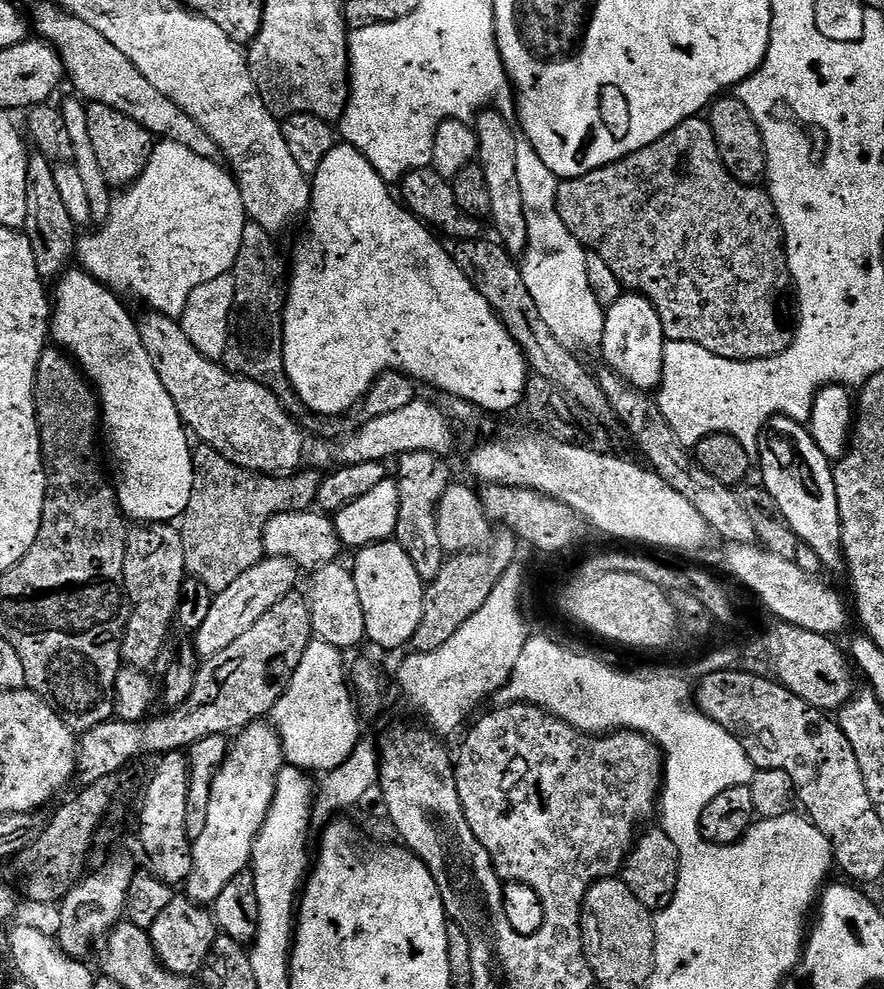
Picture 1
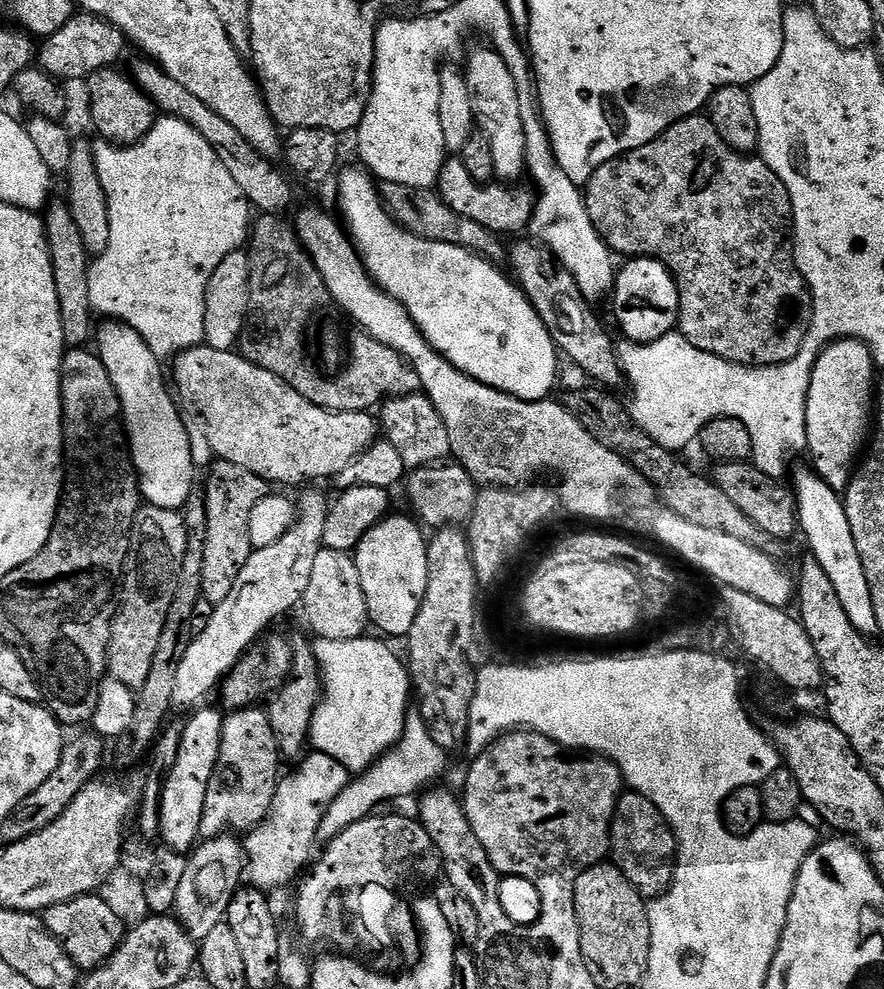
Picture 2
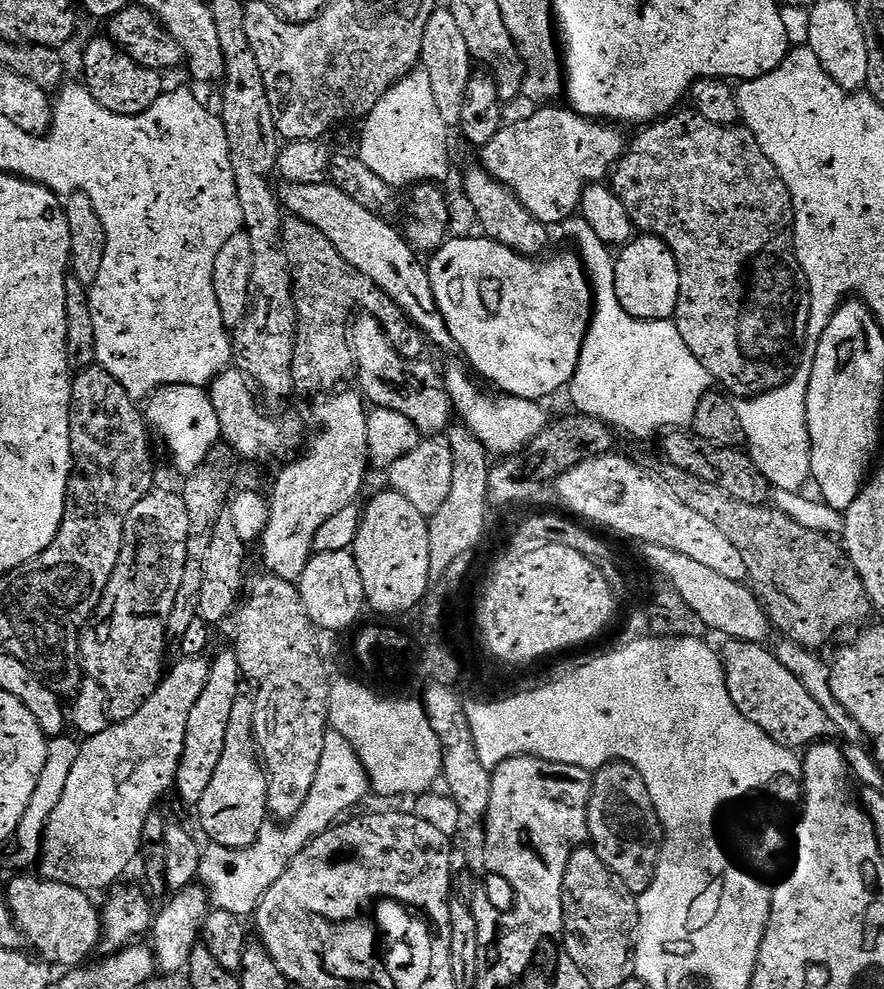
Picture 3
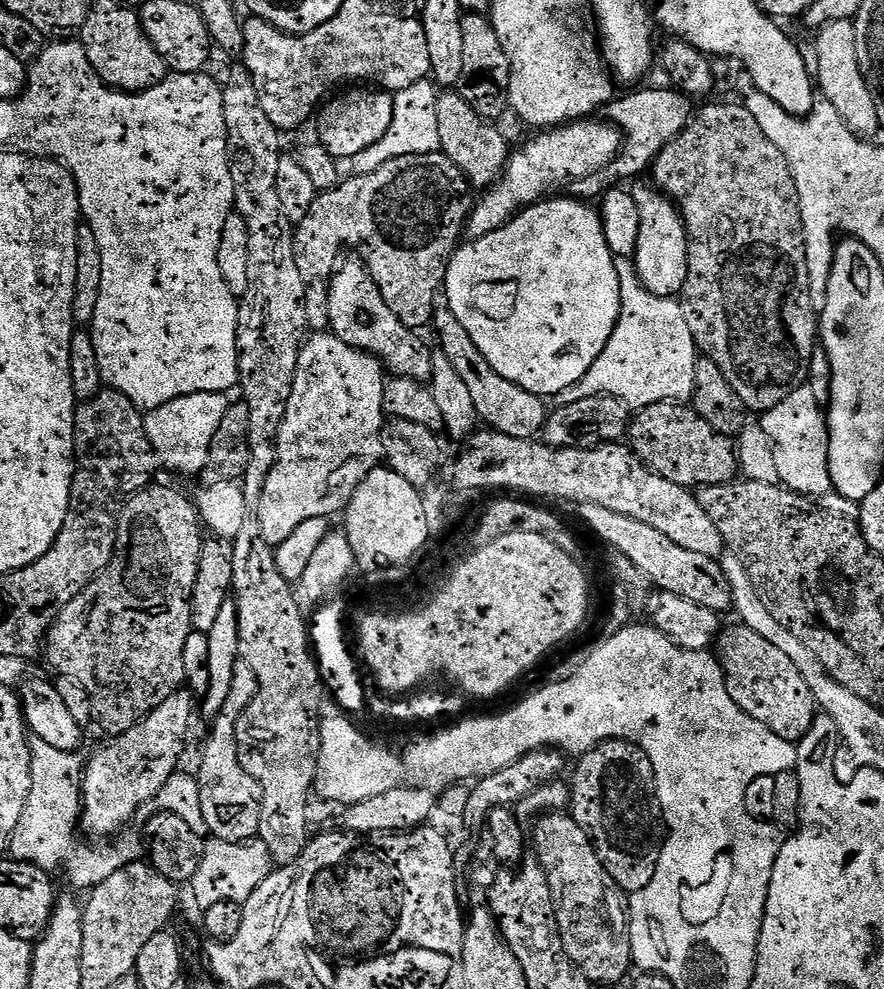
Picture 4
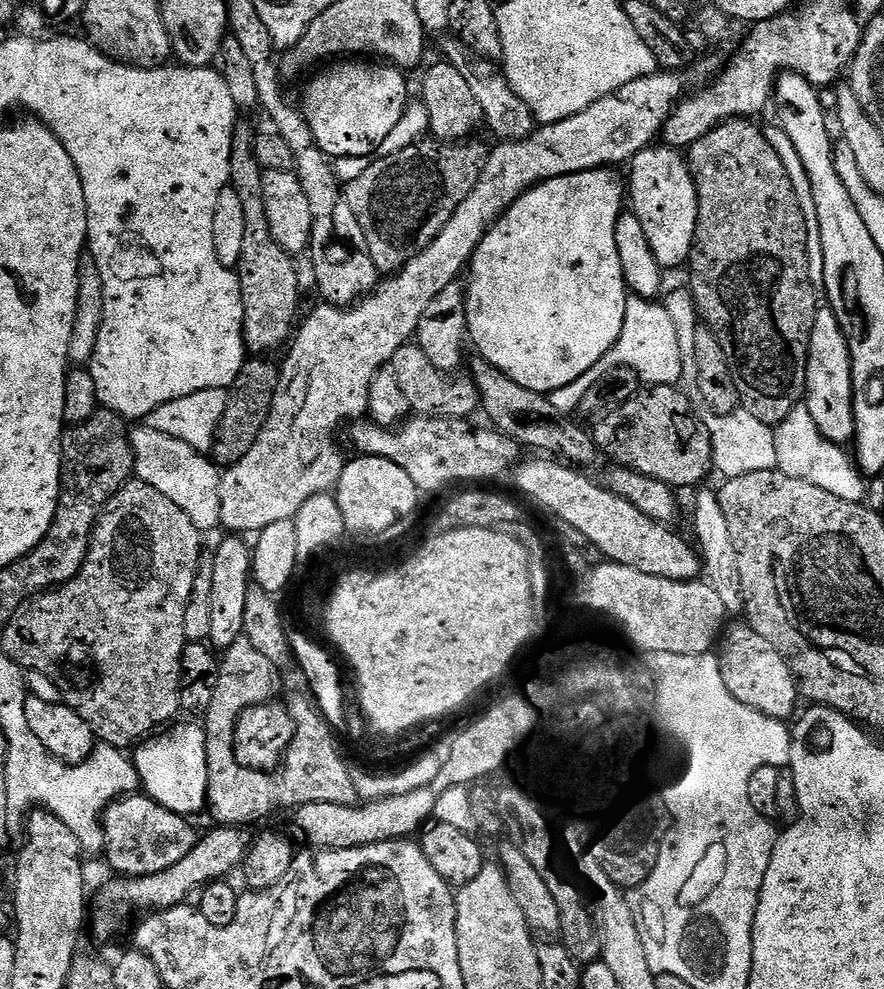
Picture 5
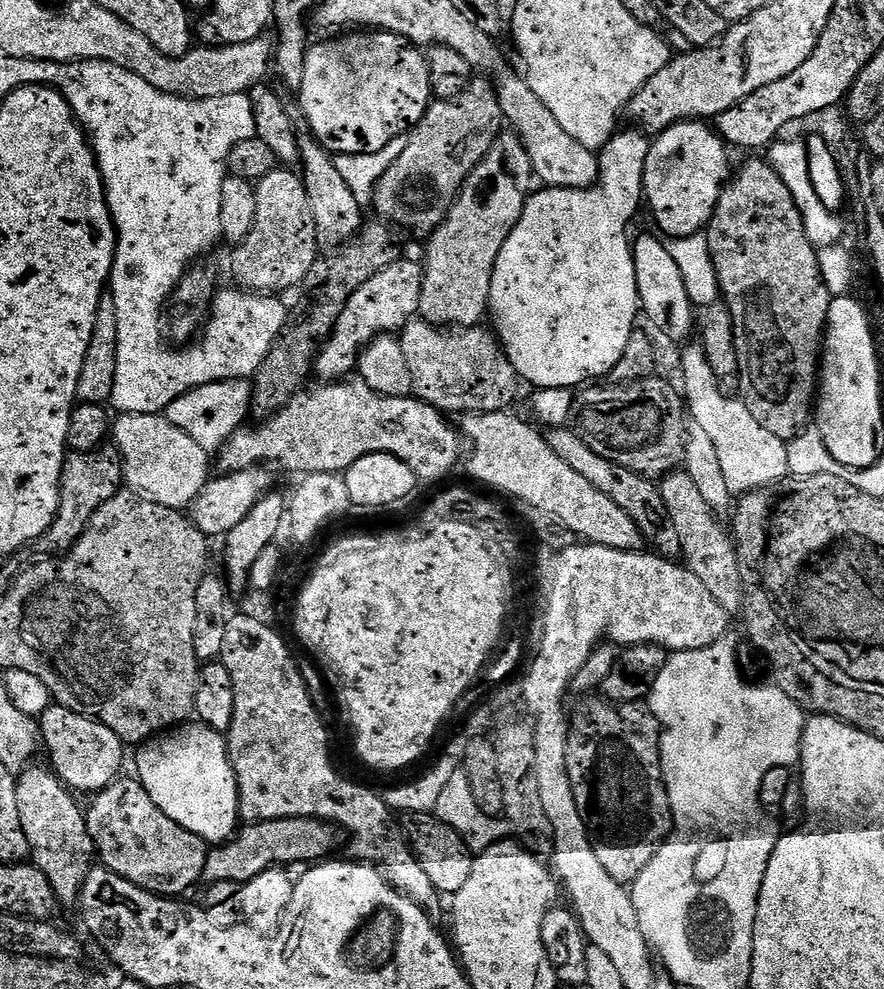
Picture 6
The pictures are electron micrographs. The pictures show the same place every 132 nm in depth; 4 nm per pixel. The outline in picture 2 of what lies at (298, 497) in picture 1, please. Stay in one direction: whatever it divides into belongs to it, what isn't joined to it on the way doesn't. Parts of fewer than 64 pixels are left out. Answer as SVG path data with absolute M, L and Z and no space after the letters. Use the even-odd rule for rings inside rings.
M221 459L211 465L208 474L208 485L202 489L208 523L202 558L202 596L215 606L222 602L222 598L226 598L226 594L230 594L237 571L254 550L246 513L270 494L270 484L262 477L250 474L250 470L242 470L242 466L234 466L234 462Z

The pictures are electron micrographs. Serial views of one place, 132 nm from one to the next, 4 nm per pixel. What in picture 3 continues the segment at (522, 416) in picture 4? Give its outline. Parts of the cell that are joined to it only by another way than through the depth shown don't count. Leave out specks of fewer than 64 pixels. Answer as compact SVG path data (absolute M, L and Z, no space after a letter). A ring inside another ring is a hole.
M284 182L281 185L278 188L278 199L287 215L302 218L307 224L326 234L326 238L330 238L330 242L342 254L342 258L346 258L346 262L352 268L366 274L399 305L408 319L418 325L431 343L433 340L444 352L456 348L450 328L442 318L442 310L438 310L438 302L430 286L428 269L422 263L416 249L404 239L397 225L395 228L394 225L387 224L384 221L387 219L381 213L366 210L362 202L354 202L350 194L342 194L342 190L338 190L338 186L330 182L323 184Z

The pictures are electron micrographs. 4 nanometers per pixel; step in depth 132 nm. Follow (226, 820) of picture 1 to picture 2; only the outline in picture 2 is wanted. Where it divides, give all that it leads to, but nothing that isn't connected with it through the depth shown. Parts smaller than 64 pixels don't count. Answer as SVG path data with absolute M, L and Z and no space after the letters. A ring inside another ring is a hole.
M223 834L205 839L187 857L184 865L184 873L178 882L174 916L197 942L206 938L214 926L225 923L232 893L241 887L246 857L241 841L235 838L235 835Z

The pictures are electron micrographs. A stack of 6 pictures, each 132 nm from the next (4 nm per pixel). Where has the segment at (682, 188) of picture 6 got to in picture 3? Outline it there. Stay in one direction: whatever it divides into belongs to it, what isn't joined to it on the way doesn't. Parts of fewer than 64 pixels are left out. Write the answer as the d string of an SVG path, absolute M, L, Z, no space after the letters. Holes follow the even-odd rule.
M640 234L619 249L616 256L616 293L622 310L639 320L672 320L676 316L680 271L664 240Z

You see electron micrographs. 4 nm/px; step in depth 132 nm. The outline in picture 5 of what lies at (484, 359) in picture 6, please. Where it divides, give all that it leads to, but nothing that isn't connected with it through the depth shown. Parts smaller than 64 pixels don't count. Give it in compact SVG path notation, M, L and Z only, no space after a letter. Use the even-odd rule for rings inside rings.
M409 342L400 347L398 354L394 354L390 368L395 372L399 385L404 389L413 413L421 416L448 416L451 420L463 420L472 418L472 415L481 407L480 392L471 378L456 380L460 378L443 372L438 366L434 366L434 362L430 362L430 358L415 342Z

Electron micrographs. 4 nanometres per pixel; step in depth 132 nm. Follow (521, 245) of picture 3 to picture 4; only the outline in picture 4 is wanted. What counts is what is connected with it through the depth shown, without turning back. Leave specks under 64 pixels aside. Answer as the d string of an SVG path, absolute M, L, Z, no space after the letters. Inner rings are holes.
M444 90L436 97L438 110L438 142L440 151L468 180L473 189L487 190L500 179L504 168L508 165L510 147L504 141L504 136L499 132L493 121L482 118L474 110L471 100L462 98L459 91Z

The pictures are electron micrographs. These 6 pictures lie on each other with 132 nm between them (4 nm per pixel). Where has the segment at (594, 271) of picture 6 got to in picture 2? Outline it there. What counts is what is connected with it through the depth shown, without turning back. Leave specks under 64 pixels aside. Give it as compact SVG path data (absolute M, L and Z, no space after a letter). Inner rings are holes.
M355 167L346 169L344 173L341 171L340 181L339 176L335 181L336 196L340 199L339 215L364 264L364 271L376 287L408 311L409 318L424 335L426 342L430 342L430 346L434 346L434 350L462 374L519 400L549 399L556 384L558 349L542 318L538 316L538 310L534 310L519 287L507 275L504 277L493 261L446 242L418 238L407 228L395 224L380 201L377 181L363 167Z

